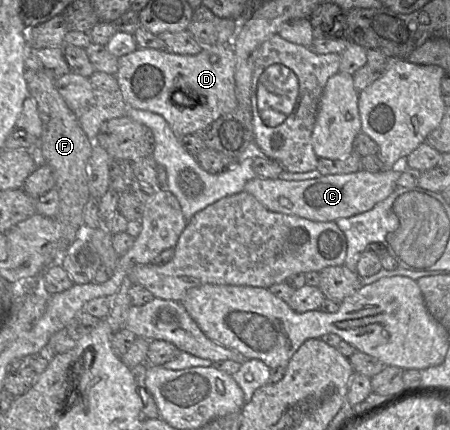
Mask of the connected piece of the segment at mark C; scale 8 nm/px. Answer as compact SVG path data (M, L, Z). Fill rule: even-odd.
M402 163L378 172L361 168L353 173L322 175L300 181L255 177L245 184L244 191L273 212L296 215L313 221L336 221L368 211L386 199L398 186L397 180L401 172Z

